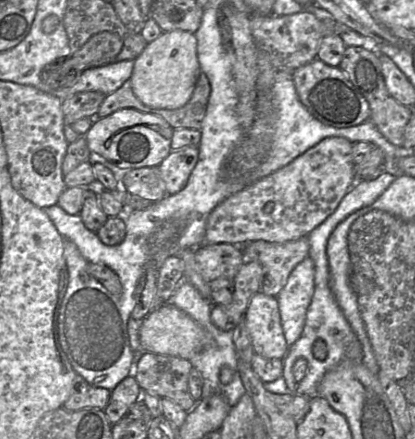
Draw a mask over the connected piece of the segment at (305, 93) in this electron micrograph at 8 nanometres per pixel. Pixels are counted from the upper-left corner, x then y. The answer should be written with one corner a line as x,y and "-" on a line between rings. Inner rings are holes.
316,58
293,71
292,77
301,103
323,124
336,128
348,128
370,119
368,102
339,67
329,66

